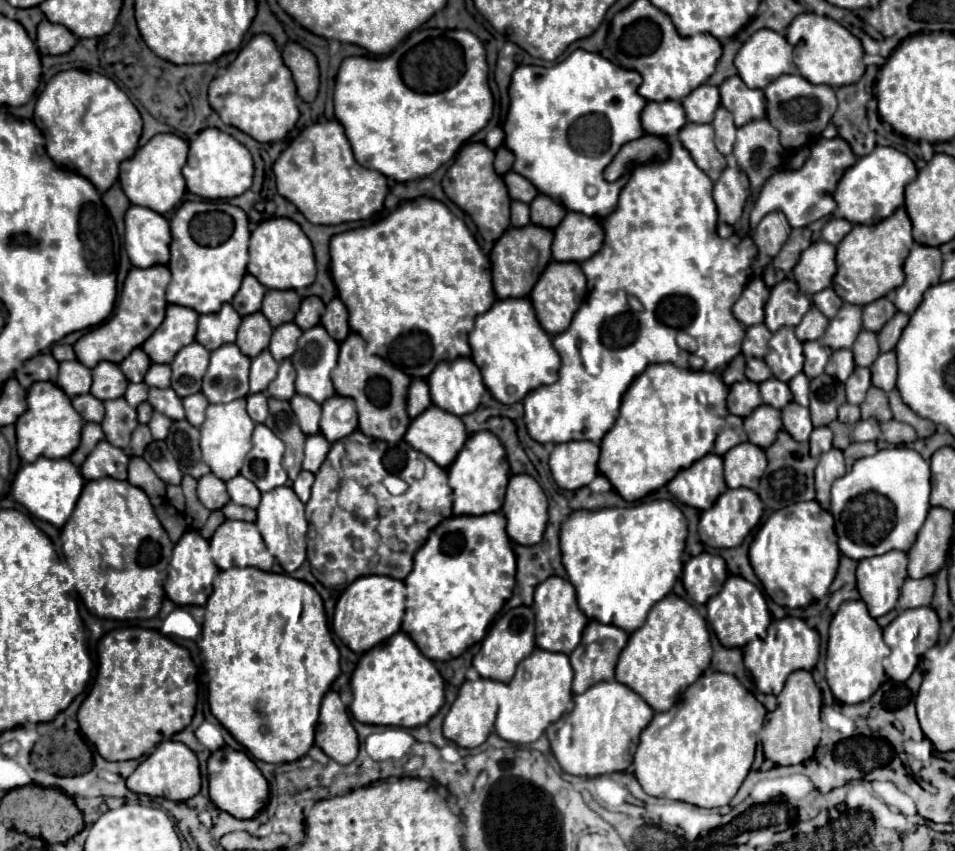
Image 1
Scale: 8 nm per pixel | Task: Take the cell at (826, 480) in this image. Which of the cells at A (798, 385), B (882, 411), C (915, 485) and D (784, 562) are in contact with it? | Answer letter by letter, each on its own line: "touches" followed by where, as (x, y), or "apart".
A: apart
B: apart
C: touches (831, 487)
D: touches (821, 505)

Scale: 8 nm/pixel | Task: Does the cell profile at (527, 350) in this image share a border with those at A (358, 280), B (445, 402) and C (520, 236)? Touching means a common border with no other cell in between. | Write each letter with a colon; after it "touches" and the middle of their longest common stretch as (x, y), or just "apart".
A: touches (472, 326)
B: touches (480, 373)
C: touches (512, 297)

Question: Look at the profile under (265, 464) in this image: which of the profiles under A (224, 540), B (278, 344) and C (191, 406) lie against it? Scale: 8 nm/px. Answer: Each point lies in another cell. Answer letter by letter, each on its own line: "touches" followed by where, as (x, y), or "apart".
A: apart
B: apart
C: apart

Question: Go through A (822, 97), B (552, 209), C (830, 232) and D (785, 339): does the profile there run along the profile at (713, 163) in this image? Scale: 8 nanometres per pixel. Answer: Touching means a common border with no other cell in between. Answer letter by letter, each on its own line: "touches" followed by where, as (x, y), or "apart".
A: apart
B: apart
C: apart
D: apart

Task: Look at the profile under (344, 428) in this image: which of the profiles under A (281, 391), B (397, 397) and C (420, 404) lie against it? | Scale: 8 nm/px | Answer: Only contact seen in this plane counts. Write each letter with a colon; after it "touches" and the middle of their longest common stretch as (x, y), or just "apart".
A: apart
B: touches (355, 406)
C: apart

